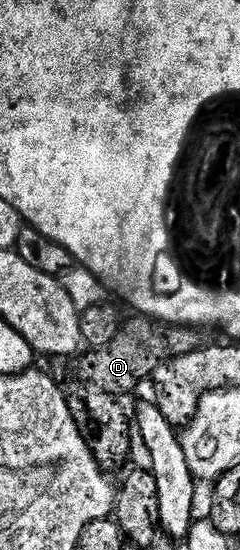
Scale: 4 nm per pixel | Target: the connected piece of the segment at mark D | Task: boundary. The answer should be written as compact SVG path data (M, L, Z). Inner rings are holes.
M140 316L135 319L129 324L127 321L114 340L106 346L85 351L75 361L77 362L75 375L114 397L125 398L124 396L130 395L144 379L147 381L153 372L158 370L160 364L196 352L205 347L210 340L207 331L194 326L165 327L161 321L151 318Z

